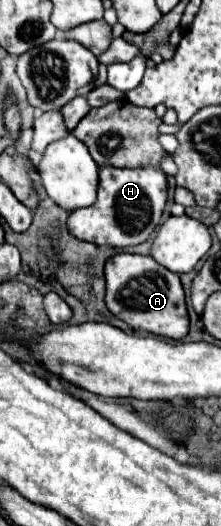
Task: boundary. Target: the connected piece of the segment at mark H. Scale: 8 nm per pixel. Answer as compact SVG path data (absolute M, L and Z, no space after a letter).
M100 168L98 198L92 206L74 210L68 216L68 230L72 236L96 246L128 248L148 240L160 222L168 198L166 174L160 168Z

